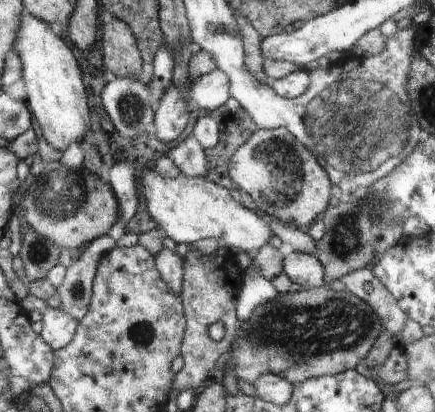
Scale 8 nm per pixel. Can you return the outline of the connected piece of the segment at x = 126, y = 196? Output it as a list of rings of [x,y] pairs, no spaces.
[[[125,160],[108,167],[101,178],[111,186],[115,194],[118,203],[116,221],[127,225],[128,221],[133,219],[137,213],[137,196],[139,196],[134,184],[134,167],[131,165],[131,161]]]

